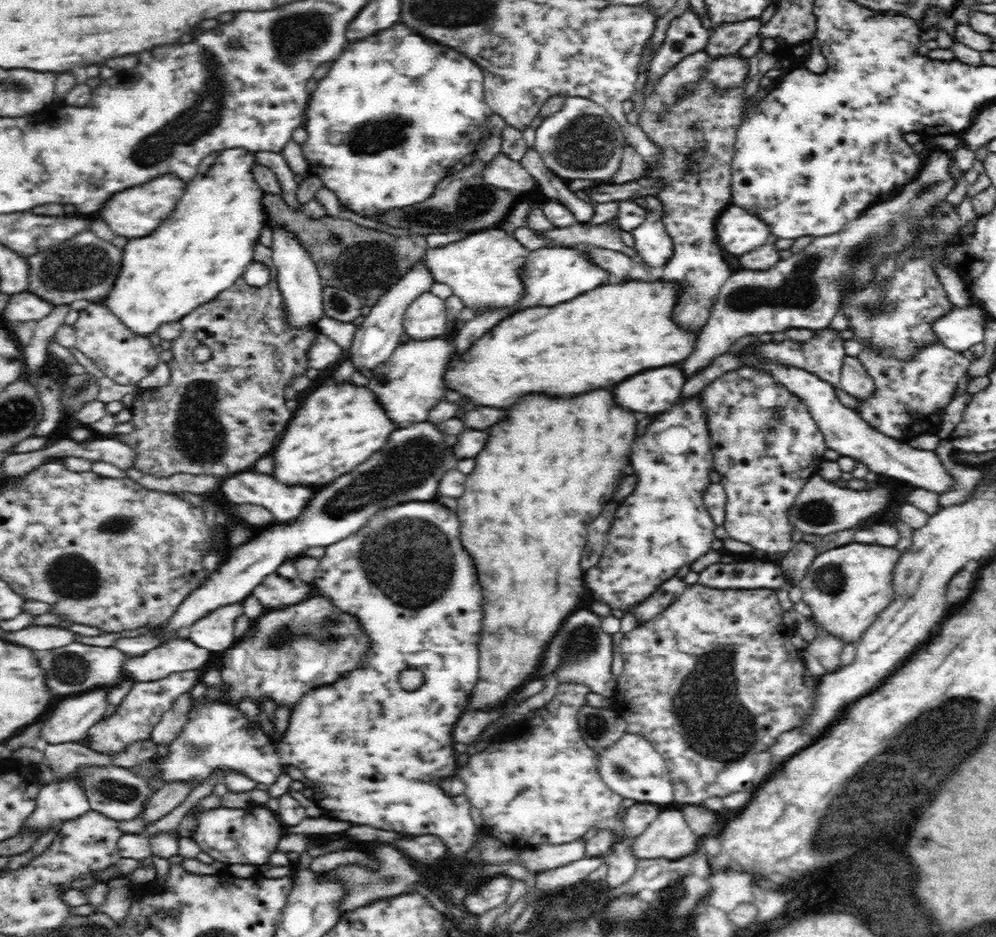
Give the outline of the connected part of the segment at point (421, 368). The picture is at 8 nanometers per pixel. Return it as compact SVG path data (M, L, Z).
M448 335L433 341L414 342L405 339L400 348L394 352L392 360L378 366L372 372L368 390L374 394L376 402L382 406L390 422L424 422L428 408L434 406L442 394L442 372L446 360L456 350L446 342Z

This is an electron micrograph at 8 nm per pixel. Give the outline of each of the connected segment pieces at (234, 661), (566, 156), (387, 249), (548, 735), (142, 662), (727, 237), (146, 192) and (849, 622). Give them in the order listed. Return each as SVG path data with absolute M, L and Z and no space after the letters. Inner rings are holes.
M318 595L296 606L280 609L266 609L260 617L252 621L248 632L240 639L236 639L232 646L220 654L220 676L222 683L218 686L204 685L204 707L206 705L226 705L238 709L242 701L248 701L264 706L268 700L276 704L276 708L288 708L292 714L295 706L312 690L329 687L340 678L348 676L348 672L358 670L364 666L368 652L372 650L370 636L362 630L362 622L358 615L354 615L336 606L332 597Z
M570 97L560 111L544 118L536 129L536 149L548 171L565 182L572 180L606 181L620 168L626 139L622 126L610 112L589 98Z
M262 191L260 204L268 221L283 222L296 233L302 245L310 251L317 263L323 283L343 288L355 294L363 306L374 306L378 299L388 292L401 278L408 274L428 250L423 236L395 237L388 233L369 229L347 219L326 216L322 219L309 219L304 213L294 213L286 206L280 194Z
M562 680L556 693L545 706L536 709L531 718L513 726L518 730L506 731L497 742L491 744L481 753L472 755L465 767L458 767L458 776L464 783L463 792L470 799L471 806L478 808L482 816L484 830L510 848L532 844L564 844L580 840L590 830L597 833L612 833L612 850L603 860L608 867L607 883L613 889L628 882L636 874L642 858L636 856L637 837L626 838L624 818L626 806L624 796L614 792L599 771L599 753L590 747L583 736L580 726L580 712L588 706L586 696L592 694L589 684L583 682L566 682Z
M178 638L152 648L143 656L125 658L122 670L137 681L157 681L171 674L202 670L210 664L210 655L210 651L196 646L189 638Z
M734 204L729 206L720 212L714 224L716 236L720 238L717 243L724 244L726 252L742 256L768 242L770 230L764 222Z
M166 174L166 176L160 176L160 178L154 178L152 182L146 182L142 186L134 186L130 190L114 194L104 204L100 218L112 228L112 232L116 236L122 236L122 238L128 238L128 240L142 238L142 236L152 234L174 212L178 200L184 196L184 192L186 192L186 184L172 174Z
M855 540L819 554L810 563L804 576L797 580L797 586L802 590L803 601L810 607L812 618L819 624L820 631L844 644L857 645L863 634L878 620L879 614L894 600L892 578L895 564L902 555L896 547Z

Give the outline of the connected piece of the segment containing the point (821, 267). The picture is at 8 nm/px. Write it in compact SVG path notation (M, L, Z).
M931 154L920 178L906 185L900 194L894 195L888 202L878 203L867 210L860 220L846 226L844 234L834 234L826 238L814 238L814 242L800 254L788 259L780 259L772 268L763 271L741 269L733 272L720 288L710 316L710 322L704 326L688 360L680 362L684 376L690 380L718 356L726 354L727 349L744 336L758 336L784 332L790 328L804 328L814 332L826 329L836 315L840 304L840 291L836 280L844 274L853 278L868 280L872 266L882 258L884 252L900 251L908 241L910 222L924 214L932 202L944 198L954 186L948 168L948 155Z

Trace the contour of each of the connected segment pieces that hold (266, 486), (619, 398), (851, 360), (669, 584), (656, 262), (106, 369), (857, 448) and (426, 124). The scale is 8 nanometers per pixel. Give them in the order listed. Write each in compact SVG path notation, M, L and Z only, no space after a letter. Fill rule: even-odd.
M252 469L234 472L227 476L219 489L227 501L234 502L238 506L253 504L269 508L280 523L288 523L298 518L316 493L316 488L313 487L279 485L270 475L258 473Z
M656 368L630 376L612 388L612 398L620 408L632 412L664 412L678 398L682 376L676 368Z
M849 355L845 356L838 388L856 398L860 404L876 397L877 388L874 379L857 357Z
M677 576L664 581L658 589L642 602L626 606L625 614L632 614L636 618L636 627L641 627L650 621L654 621L660 614L664 614L666 609L672 605L687 588L683 579Z
M648 210L644 222L628 230L634 238L634 251L646 265L662 267L672 256L673 243L656 212Z
M91 302L85 310L79 311L74 329L77 338L77 349L95 361L101 367L101 371L117 384L138 386L140 380L150 376L152 370L163 361L150 339L133 336L99 302Z
M761 342L750 343L735 355L740 361L740 366L758 370L768 374L778 385L798 397L806 406L817 426L824 433L826 445L842 455L851 455L867 465L869 470L880 476L891 478L898 482L903 481L914 487L925 488L934 492L942 492L950 486L950 477L944 471L940 459L935 451L913 448L908 442L892 438L866 422L857 411L845 407L836 395L836 387L824 379L812 374L812 371L804 370L796 364L784 364L775 358L770 358L763 352Z
M396 24L394 28L388 28L384 32L378 32L376 36L370 36L370 38L364 38L360 42L350 44L348 50L332 64L326 78L322 78L318 82L318 86L310 95L309 100L303 121L307 138L301 144L302 158L309 166L308 174L316 176L321 181L323 188L332 190L344 210L350 210L362 218L370 218L370 220L384 224L387 224L387 216L393 210L406 209L431 199L438 185L444 181L444 178L448 178L452 174L451 170L456 166L456 162L460 162L466 154L476 150L476 146L482 140L482 134L490 124L489 118L495 114L492 107L485 101L482 70L474 62L470 62L460 52L450 50L446 46L440 46L436 42L430 42L430 40L414 34L412 30L408 30L400 24Z

